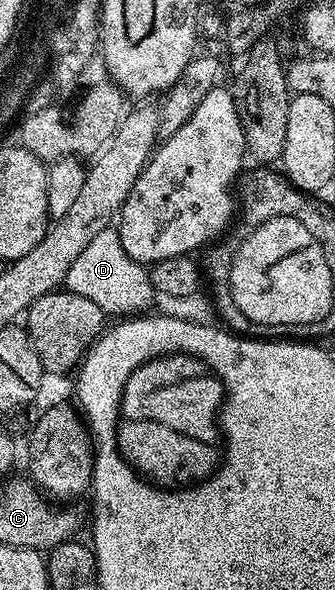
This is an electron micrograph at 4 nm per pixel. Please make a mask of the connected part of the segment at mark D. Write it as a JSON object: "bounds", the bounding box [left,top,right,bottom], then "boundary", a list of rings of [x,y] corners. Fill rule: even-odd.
{"bounds":[65,226,156,317],"boundary":[[[109,226],[86,246],[74,260],[65,280],[67,291],[80,294],[97,303],[105,315],[127,317],[147,313],[156,298],[152,279],[145,265],[136,263],[122,247],[119,231]]]}

